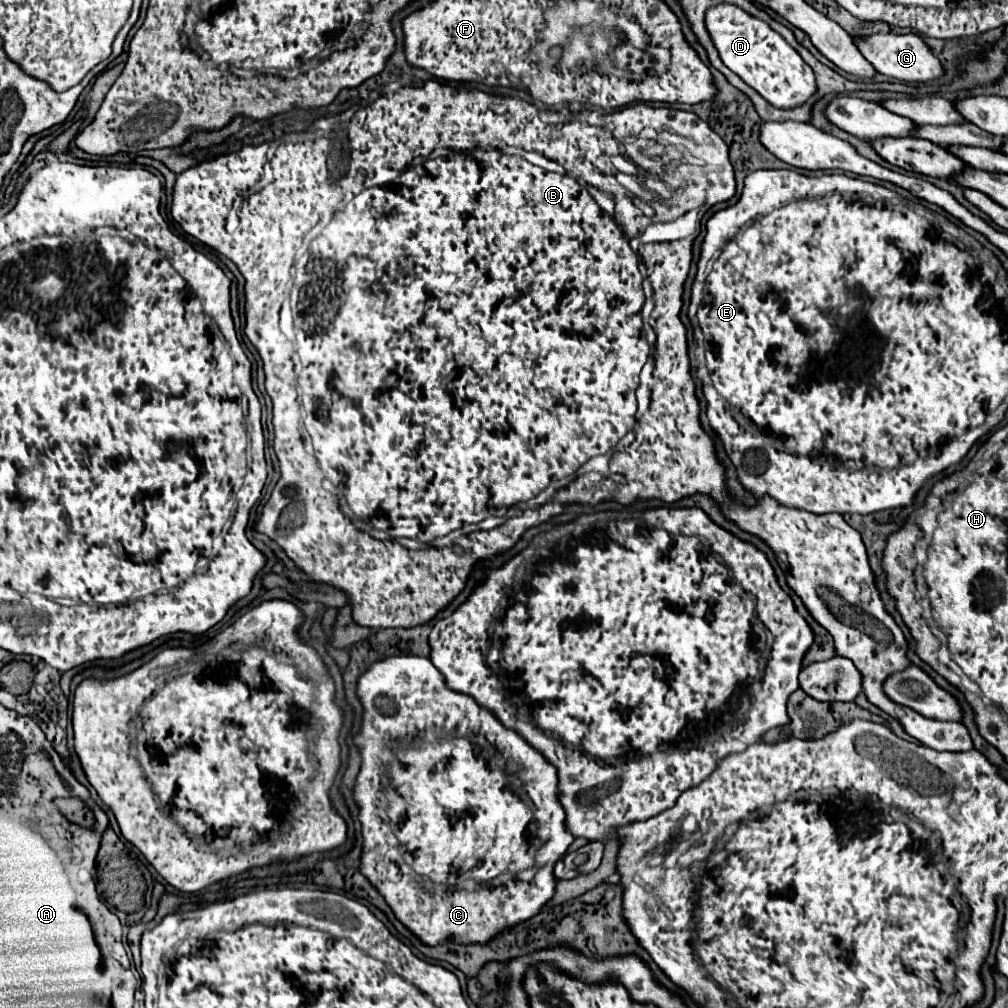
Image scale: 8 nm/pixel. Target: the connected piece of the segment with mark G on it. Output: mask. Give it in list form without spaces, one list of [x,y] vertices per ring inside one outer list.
[[[878,33],[868,37],[854,39],[858,49],[862,49],[862,55],[874,65],[874,69],[886,77],[904,81],[904,83],[926,83],[932,79],[940,79],[944,75],[944,67],[938,59],[938,55],[926,45],[926,41],[920,35],[908,33],[908,35],[894,35],[894,33]]]

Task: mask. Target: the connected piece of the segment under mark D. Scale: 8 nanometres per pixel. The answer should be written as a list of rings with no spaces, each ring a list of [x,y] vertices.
[[[722,3],[706,13],[706,27],[724,65],[756,89],[768,103],[778,109],[794,109],[804,105],[816,91],[816,75],[812,67],[764,21],[748,15],[736,5]]]

